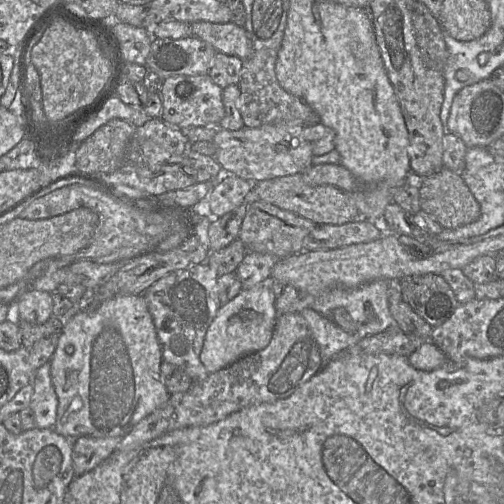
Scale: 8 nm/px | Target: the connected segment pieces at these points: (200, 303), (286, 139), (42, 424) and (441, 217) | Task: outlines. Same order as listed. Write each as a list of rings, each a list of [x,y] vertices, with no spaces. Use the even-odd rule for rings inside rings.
[[[207,262],[171,272],[143,294],[152,315],[163,361],[182,368],[192,383],[204,381],[209,373],[200,361],[206,332],[219,310],[218,276]]]
[[[262,125],[258,128],[243,127],[237,131],[217,128],[213,143],[216,146],[215,160],[226,174],[234,174],[248,182],[257,183],[273,178],[301,174],[312,165],[313,153],[311,145],[304,139],[304,127]],[[278,144],[287,147],[286,152],[278,152]]]
[[[47,362],[32,374],[34,392],[30,401],[36,426],[40,429],[54,428],[57,418],[58,397],[50,375],[50,363]]]
[[[443,168],[439,173],[418,181],[421,209],[437,221],[444,229],[455,229],[477,221],[481,215],[476,201],[461,175]]]

